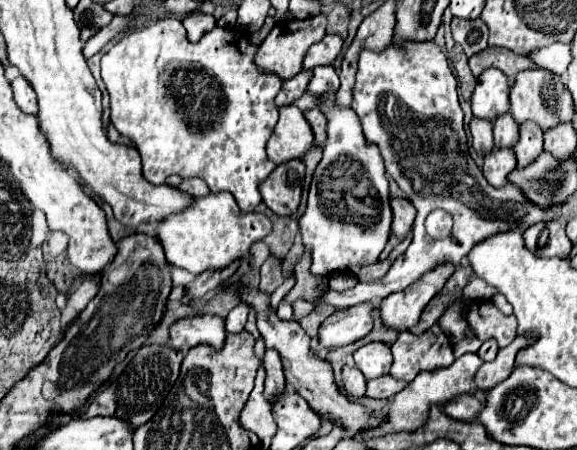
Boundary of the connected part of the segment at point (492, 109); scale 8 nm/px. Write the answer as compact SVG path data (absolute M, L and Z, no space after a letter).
M488 69L478 79L478 85L472 93L472 113L478 119L496 121L502 113L508 113L510 99L508 99L508 79L498 69Z

